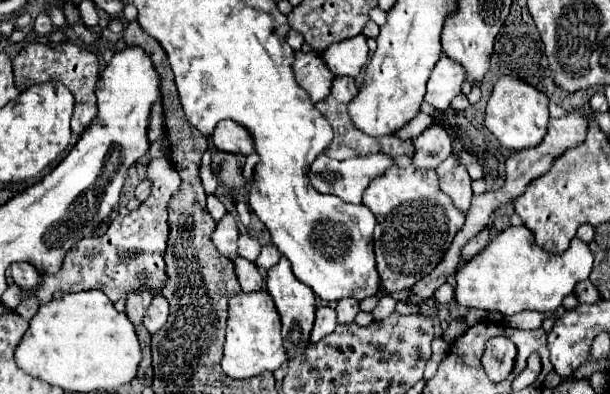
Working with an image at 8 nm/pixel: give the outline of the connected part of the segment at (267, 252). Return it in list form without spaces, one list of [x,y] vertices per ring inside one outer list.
[[[265,246],[261,250],[261,254],[259,254],[259,258],[255,260],[255,264],[259,268],[263,268],[263,270],[269,270],[279,262],[279,258],[281,258],[281,254],[279,254],[279,250],[275,246]]]

